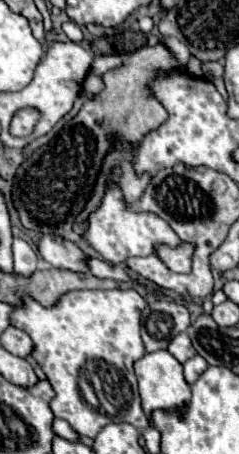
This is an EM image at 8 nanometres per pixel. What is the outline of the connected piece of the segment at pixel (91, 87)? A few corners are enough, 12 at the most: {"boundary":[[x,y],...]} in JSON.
{"boundary":[[91,72],[83,82],[87,94],[99,94],[103,80]]}

